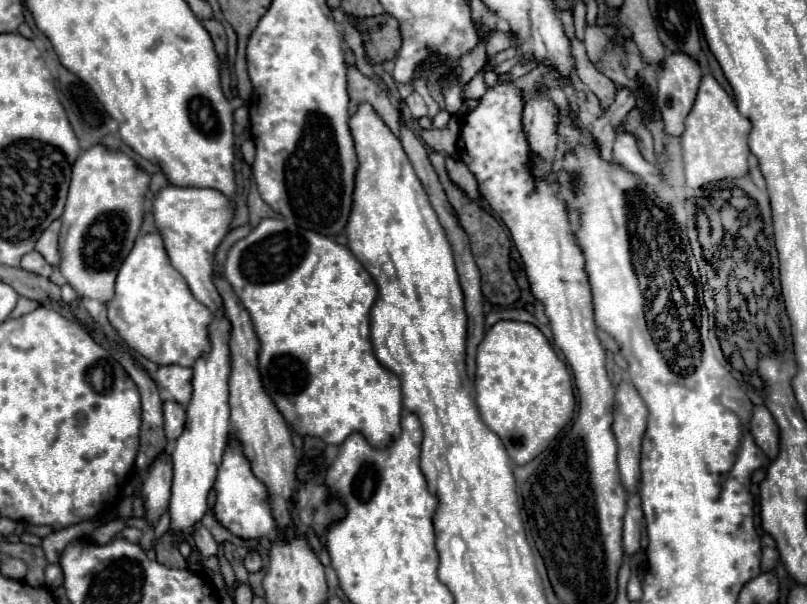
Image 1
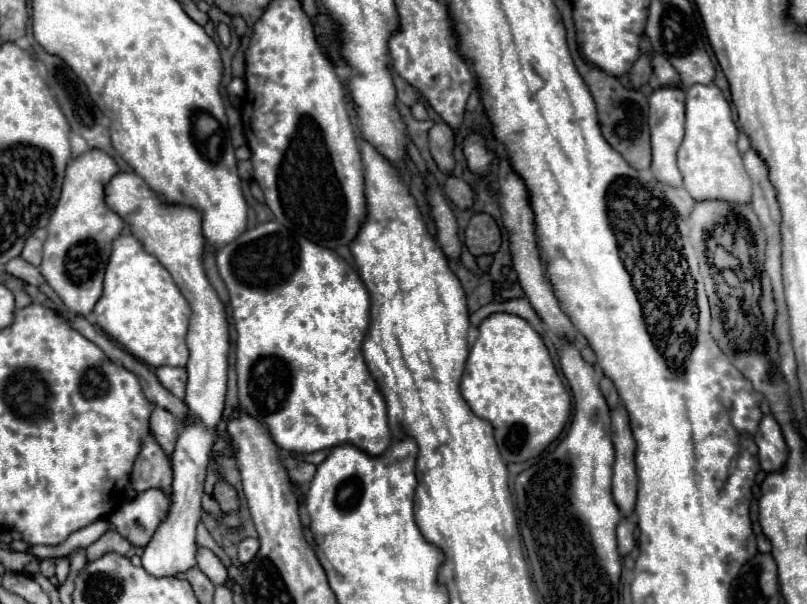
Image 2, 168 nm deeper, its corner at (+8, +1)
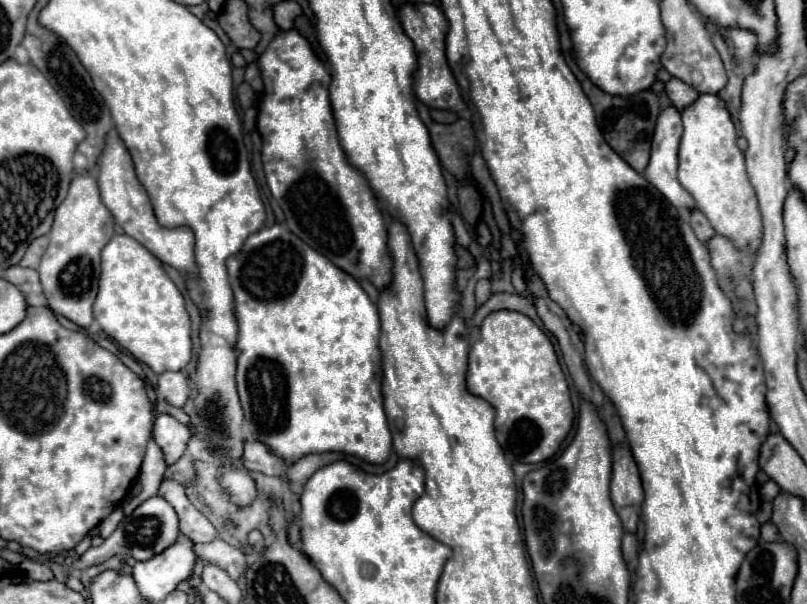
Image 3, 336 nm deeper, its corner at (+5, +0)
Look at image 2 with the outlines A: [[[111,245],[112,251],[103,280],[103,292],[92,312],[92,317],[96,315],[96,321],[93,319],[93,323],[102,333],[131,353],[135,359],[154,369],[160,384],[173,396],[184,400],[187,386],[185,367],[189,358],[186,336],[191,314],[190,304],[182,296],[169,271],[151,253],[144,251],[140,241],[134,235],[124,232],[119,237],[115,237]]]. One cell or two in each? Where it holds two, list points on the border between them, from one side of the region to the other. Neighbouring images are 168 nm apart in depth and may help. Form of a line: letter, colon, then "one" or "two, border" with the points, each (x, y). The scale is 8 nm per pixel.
A: two, border (184, 368), (181, 366), (161, 365), (154, 369)

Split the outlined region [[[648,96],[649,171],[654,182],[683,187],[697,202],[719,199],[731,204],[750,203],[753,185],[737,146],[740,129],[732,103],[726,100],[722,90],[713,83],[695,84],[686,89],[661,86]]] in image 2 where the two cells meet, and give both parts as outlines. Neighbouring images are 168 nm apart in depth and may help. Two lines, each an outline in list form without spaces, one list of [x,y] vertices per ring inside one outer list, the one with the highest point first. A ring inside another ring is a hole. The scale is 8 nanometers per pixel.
[[[713,83],[692,85],[685,89],[685,95],[685,135],[677,151],[683,188],[697,202],[719,199],[731,204],[750,203],[753,185],[738,150],[740,129],[732,103]]]
[[[661,86],[649,96],[649,133],[651,136],[651,164],[649,171],[657,184],[683,187],[683,177],[677,167],[677,151],[685,135],[685,89]]]

